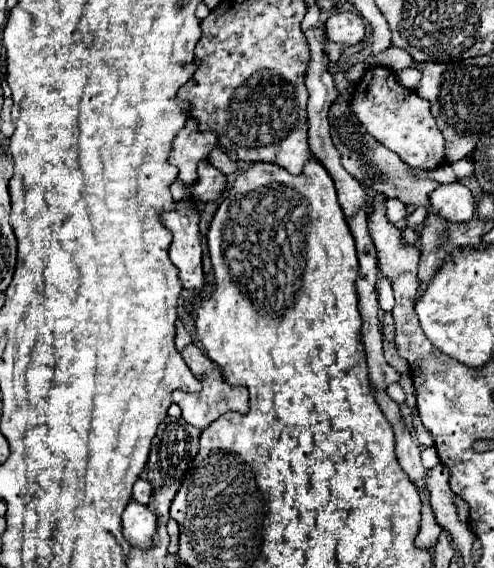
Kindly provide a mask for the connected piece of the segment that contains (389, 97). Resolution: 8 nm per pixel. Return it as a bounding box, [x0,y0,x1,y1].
[352,68,446,168]

